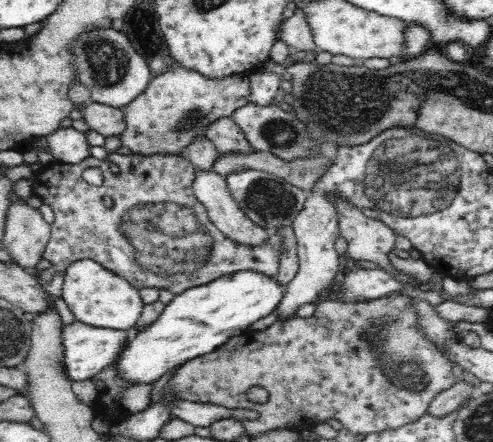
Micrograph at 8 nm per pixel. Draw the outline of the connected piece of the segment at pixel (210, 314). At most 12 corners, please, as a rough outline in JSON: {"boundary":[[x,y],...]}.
{"boundary":[[238,270],[177,294],[114,364],[136,385],[275,312],[286,285]]}

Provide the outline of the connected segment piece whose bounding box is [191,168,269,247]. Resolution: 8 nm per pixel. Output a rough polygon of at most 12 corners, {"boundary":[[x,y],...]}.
{"boundary":[[195,168],[195,197],[230,241],[263,244],[269,232],[252,222],[226,176]]}

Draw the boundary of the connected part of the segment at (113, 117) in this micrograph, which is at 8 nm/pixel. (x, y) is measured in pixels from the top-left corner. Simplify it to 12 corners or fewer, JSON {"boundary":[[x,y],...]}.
{"boundary":[[88,102],[82,114],[104,137],[126,131],[121,108]]}

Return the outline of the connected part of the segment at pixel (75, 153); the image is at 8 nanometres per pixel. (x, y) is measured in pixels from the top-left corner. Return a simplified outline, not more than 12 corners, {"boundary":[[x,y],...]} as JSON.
{"boundary":[[60,127],[44,138],[54,161],[90,157],[87,134]]}

